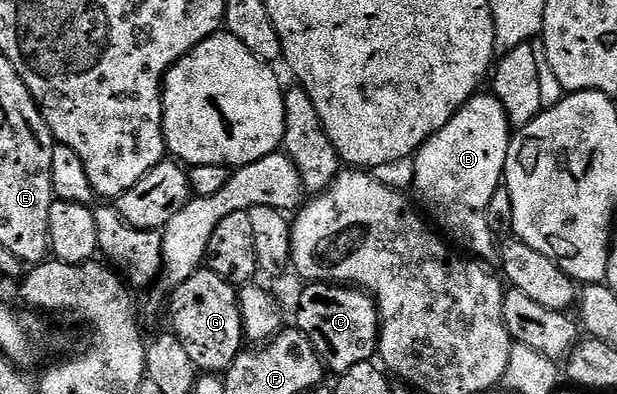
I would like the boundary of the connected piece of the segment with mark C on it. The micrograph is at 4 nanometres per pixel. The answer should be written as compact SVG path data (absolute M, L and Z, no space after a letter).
M309 282L300 294L295 329L303 332L314 344L318 356L333 375L345 374L354 364L371 362L377 357L380 344L380 310L376 299L367 290L351 284Z

